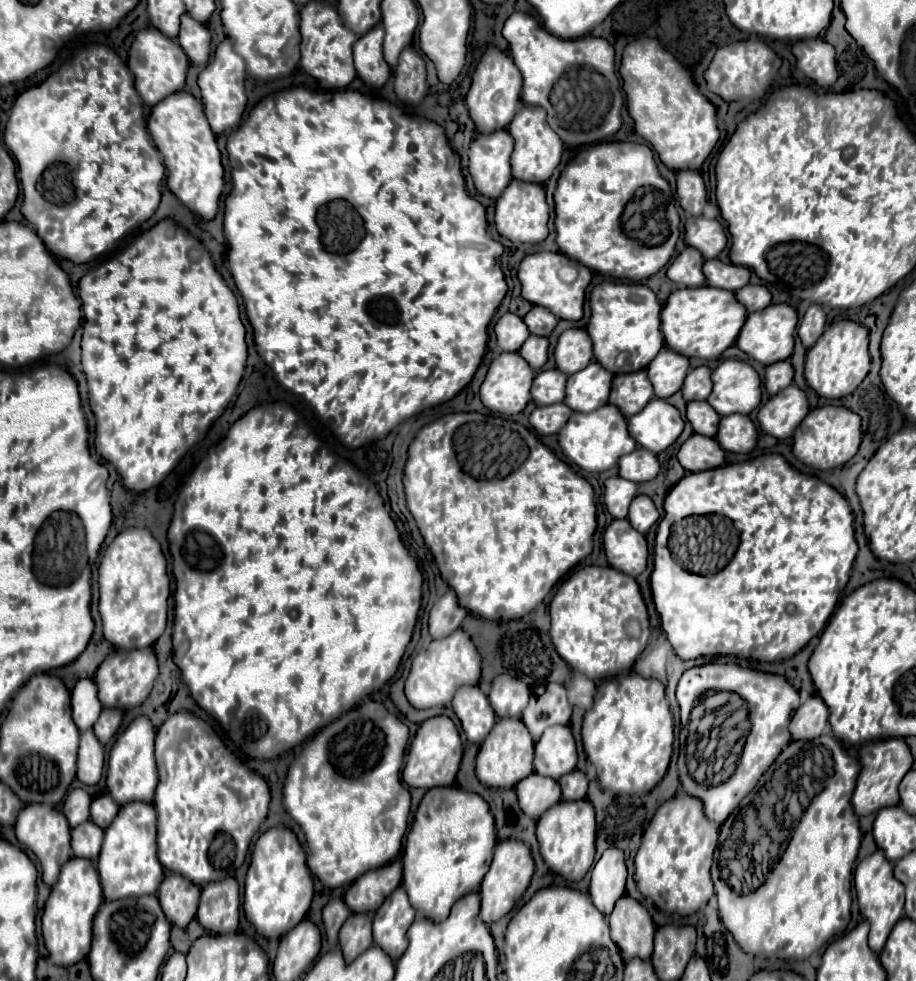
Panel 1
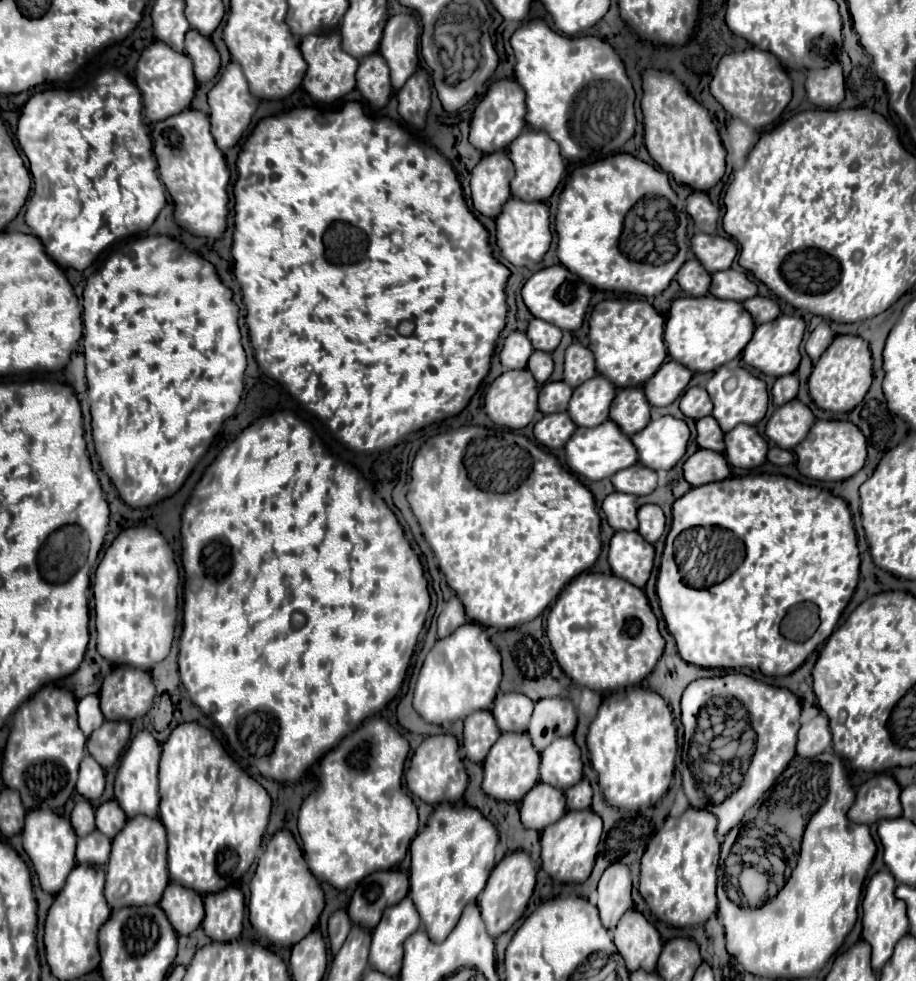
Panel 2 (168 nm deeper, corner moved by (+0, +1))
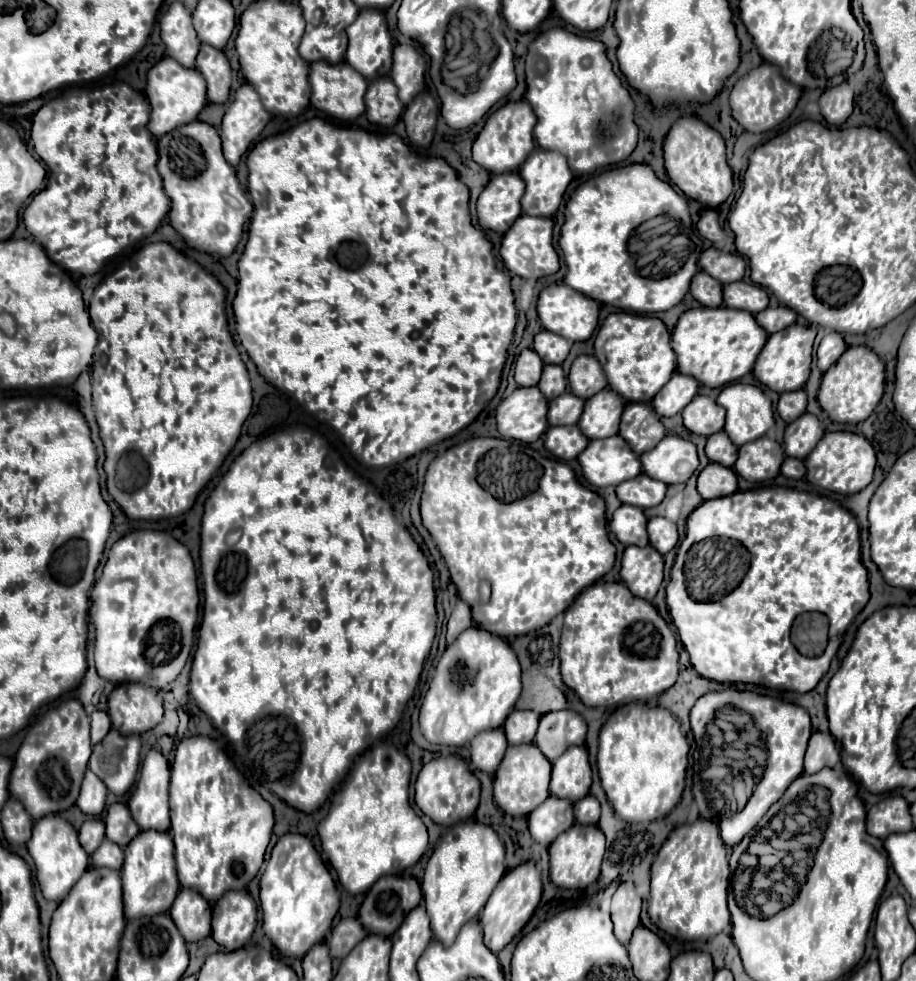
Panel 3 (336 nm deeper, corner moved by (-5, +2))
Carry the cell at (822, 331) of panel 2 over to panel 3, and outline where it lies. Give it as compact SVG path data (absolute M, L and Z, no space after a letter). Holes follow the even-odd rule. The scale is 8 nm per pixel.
M833 332L827 334L821 340L819 348L817 348L817 366L819 366L819 370L827 372L839 360L839 356L845 350L847 350L847 344L845 344L845 340L843 340L841 334L833 334Z

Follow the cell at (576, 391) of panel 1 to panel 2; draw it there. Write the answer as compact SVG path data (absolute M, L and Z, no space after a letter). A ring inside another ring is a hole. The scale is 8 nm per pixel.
M594 375L592 379L578 385L572 393L568 413L580 427L596 427L608 419L608 407L616 395L616 387L604 377Z

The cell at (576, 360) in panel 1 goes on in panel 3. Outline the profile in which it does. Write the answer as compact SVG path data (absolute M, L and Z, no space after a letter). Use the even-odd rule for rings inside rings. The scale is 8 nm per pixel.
M579 356L571 366L569 386L571 386L571 392L583 400L589 400L597 392L601 392L607 386L607 382L597 358Z

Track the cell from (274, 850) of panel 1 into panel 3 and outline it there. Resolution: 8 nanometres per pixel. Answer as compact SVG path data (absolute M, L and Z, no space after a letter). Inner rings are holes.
M285 834L275 844L267 870L261 878L261 910L263 910L263 930L283 956L303 958L315 944L325 940L325 934L329 932L333 918L339 910L339 892L323 858L315 850L313 842L303 834Z

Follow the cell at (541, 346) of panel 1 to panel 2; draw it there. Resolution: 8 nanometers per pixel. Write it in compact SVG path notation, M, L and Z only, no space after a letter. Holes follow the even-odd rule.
M534 351L528 359L528 369L532 371L534 379L538 381L538 385L544 385L546 379L550 377L552 373L552 355L546 353L546 351Z

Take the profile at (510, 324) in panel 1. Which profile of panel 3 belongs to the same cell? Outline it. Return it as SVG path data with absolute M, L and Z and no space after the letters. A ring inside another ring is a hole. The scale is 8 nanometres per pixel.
M523 350L515 362L515 382L521 388L537 386L543 372L543 362L535 350Z

